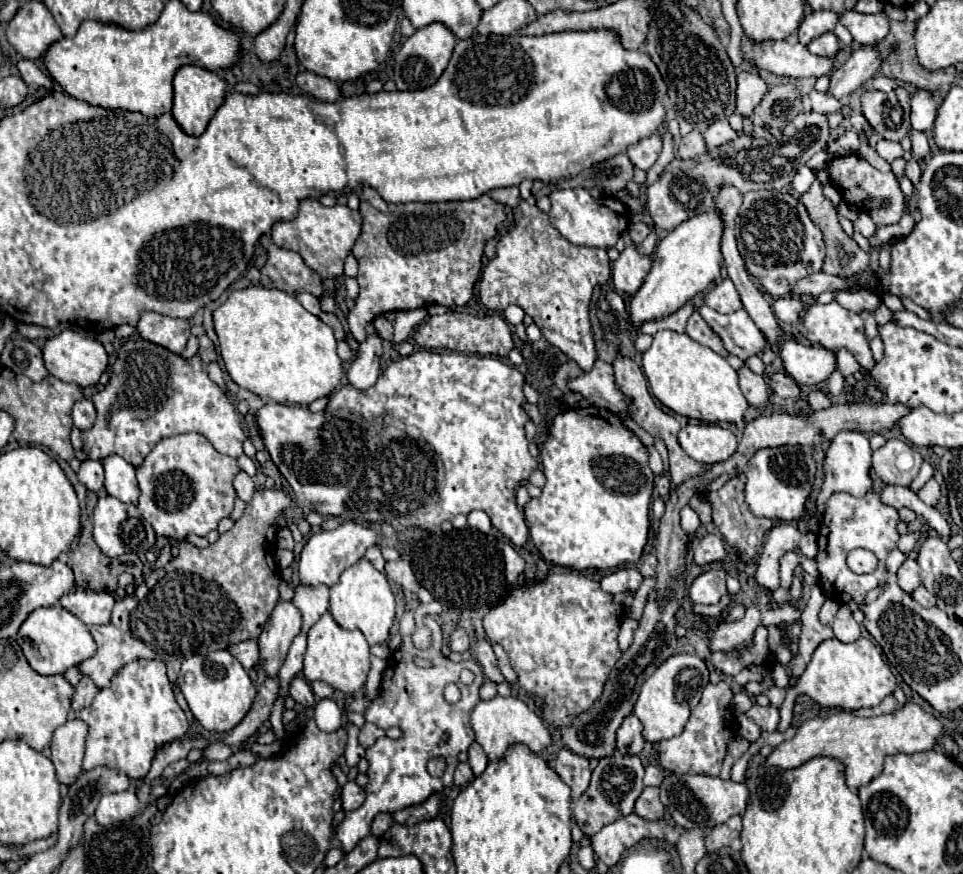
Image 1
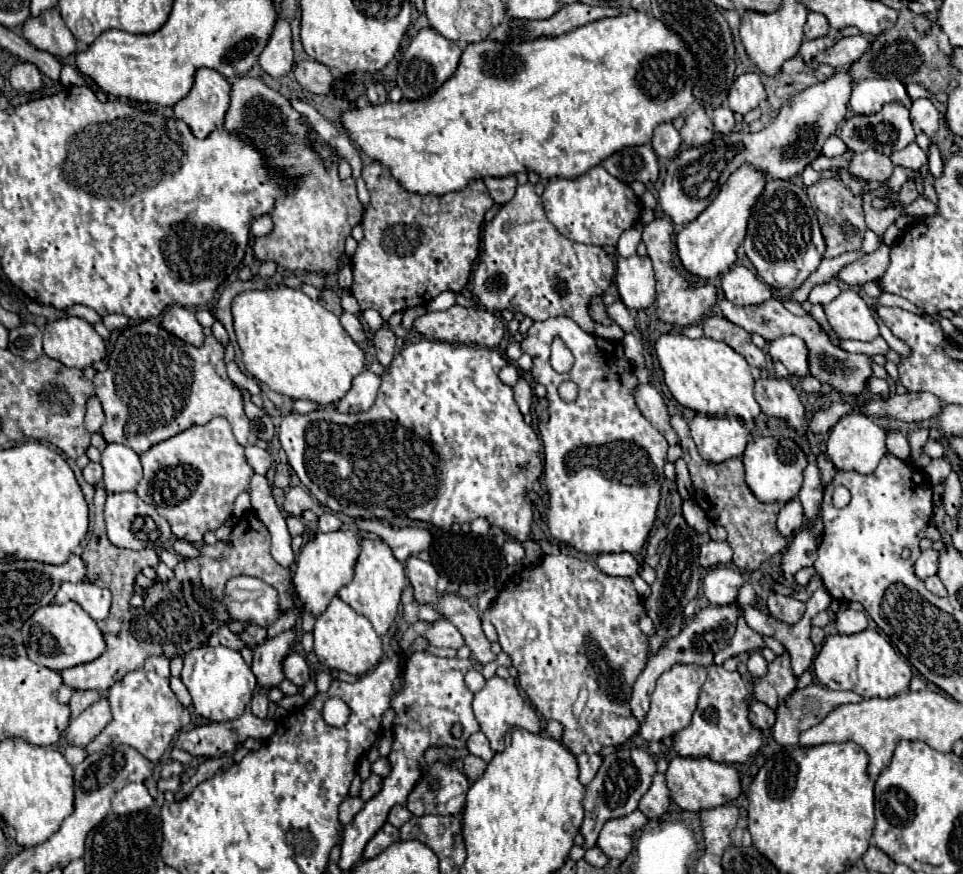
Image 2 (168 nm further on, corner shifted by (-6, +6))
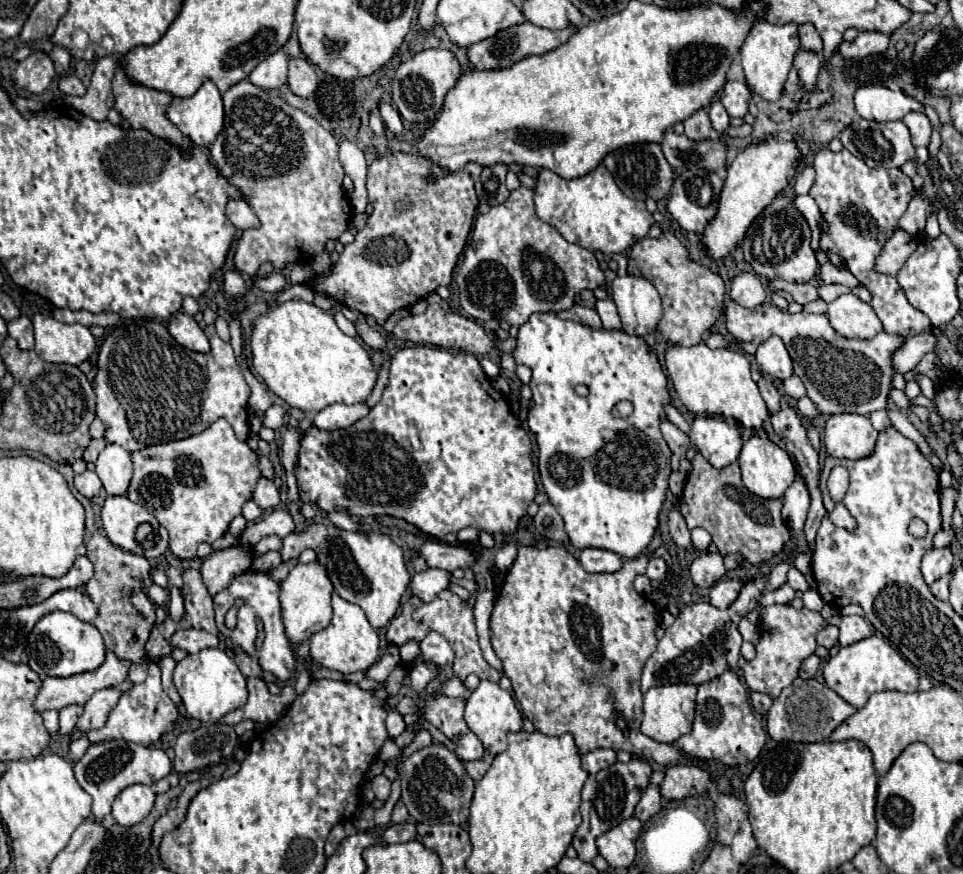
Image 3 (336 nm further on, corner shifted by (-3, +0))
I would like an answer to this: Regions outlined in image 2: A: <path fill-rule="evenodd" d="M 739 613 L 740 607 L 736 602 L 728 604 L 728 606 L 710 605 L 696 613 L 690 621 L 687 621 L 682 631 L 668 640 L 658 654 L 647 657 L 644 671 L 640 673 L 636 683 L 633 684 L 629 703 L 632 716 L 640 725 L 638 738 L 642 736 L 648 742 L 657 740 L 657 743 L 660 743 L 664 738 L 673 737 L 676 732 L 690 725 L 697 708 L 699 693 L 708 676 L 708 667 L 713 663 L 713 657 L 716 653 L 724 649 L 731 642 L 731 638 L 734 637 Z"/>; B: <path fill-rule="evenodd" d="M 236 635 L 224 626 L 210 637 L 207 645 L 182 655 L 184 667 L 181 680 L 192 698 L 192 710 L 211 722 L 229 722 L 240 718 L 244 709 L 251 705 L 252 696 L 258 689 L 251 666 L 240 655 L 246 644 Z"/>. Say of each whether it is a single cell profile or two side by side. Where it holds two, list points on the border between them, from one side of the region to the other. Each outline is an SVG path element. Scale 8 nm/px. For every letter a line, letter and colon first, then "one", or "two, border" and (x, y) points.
A: two, border (707, 667), (699, 663), (676, 662), (667, 669), (655, 681), (649, 706), (640, 726)
B: two, border (207, 645), (225, 645), (239, 652)

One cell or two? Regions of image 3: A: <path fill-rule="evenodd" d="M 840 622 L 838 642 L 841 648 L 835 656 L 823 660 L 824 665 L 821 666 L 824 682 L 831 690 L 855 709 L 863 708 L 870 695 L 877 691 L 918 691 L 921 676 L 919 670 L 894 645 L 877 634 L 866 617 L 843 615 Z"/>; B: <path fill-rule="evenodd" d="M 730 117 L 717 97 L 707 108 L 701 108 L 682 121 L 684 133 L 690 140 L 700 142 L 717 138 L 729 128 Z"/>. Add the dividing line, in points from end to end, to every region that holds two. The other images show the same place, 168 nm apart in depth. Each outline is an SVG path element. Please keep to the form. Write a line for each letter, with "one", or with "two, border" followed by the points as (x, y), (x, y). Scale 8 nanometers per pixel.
A: two, border (875, 633), (858, 640), (841, 647)
B: two, border (707, 108), (710, 124), (717, 135)

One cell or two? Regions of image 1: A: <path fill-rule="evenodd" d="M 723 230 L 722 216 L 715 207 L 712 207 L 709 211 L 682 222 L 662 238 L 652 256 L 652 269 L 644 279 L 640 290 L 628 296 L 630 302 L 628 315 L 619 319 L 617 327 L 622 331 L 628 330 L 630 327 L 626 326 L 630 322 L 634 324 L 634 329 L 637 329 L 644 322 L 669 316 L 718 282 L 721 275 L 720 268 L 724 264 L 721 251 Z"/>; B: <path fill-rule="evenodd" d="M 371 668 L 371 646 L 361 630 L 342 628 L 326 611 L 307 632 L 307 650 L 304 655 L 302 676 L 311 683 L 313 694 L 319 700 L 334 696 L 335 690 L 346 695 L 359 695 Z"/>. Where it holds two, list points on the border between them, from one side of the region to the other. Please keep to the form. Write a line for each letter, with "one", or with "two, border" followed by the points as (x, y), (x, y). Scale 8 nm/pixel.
A: one
B: two, border (311, 683), (315, 680), (326, 681), (335, 689)

